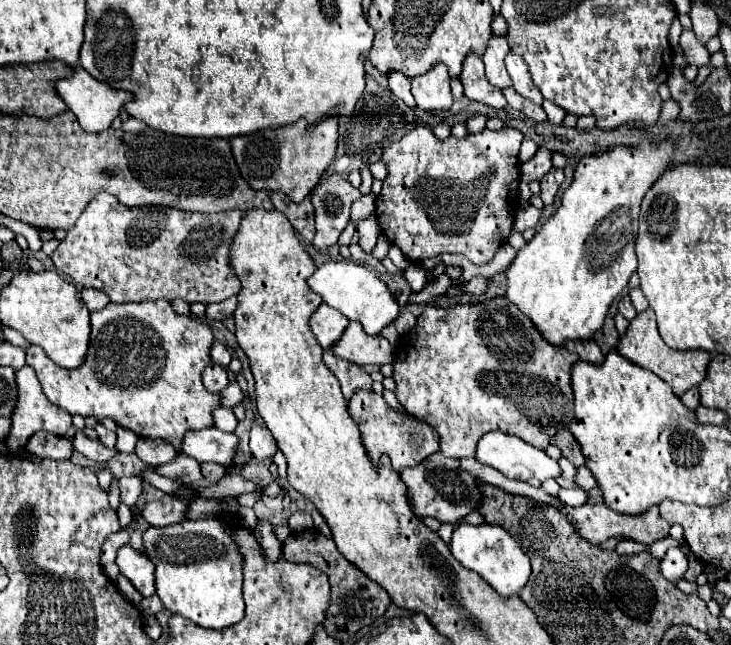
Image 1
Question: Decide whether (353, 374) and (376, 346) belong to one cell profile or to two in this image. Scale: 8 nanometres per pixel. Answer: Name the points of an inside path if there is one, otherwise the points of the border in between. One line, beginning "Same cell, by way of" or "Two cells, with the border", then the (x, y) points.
Two cells, with the border (331, 351), (331, 353), (334, 353), (337, 357), (346, 359), (347, 361), (351, 361), (351, 363), (356, 363), (357, 365), (360, 365), (365, 368)

